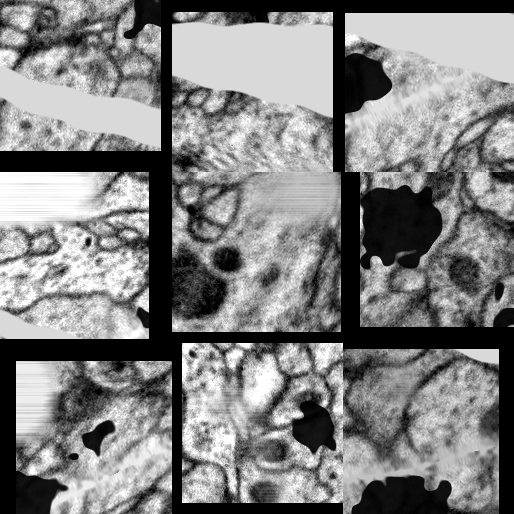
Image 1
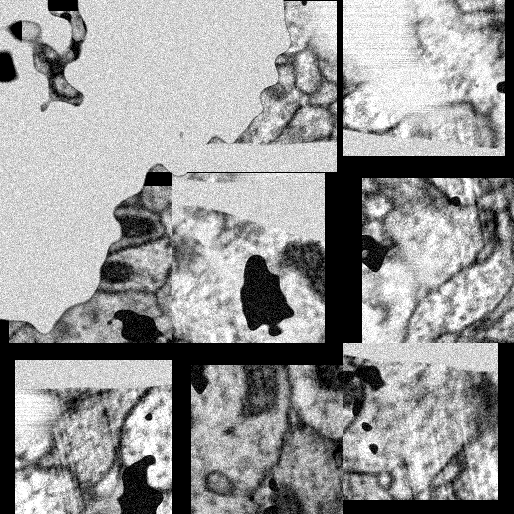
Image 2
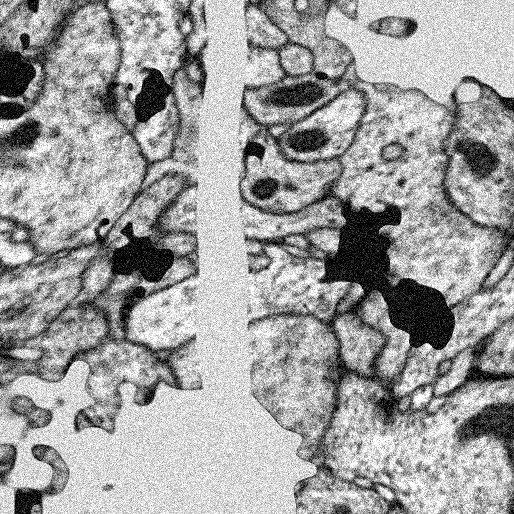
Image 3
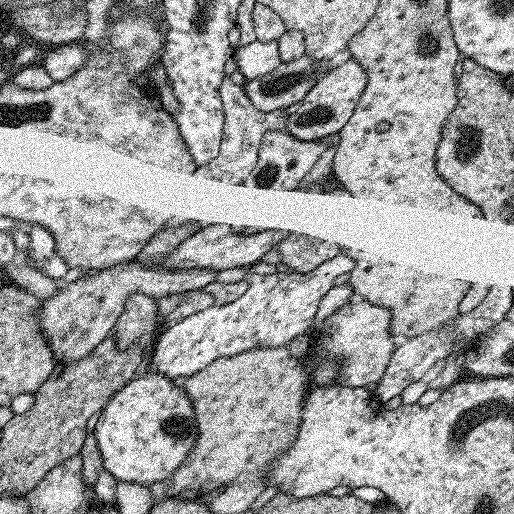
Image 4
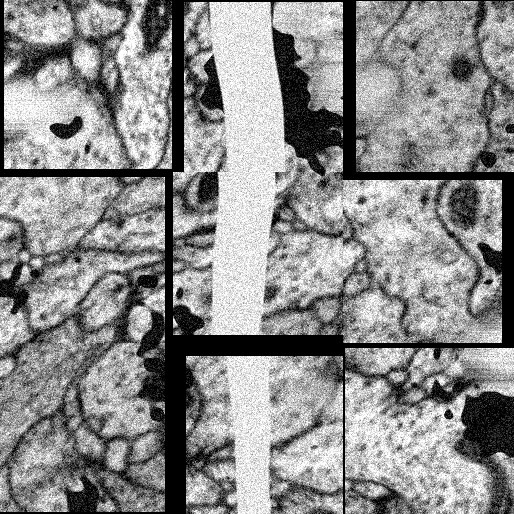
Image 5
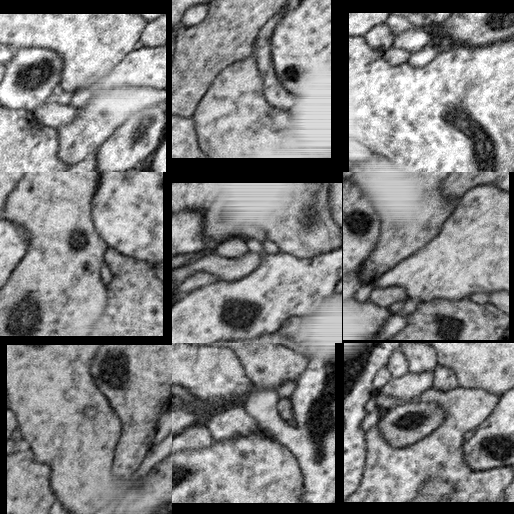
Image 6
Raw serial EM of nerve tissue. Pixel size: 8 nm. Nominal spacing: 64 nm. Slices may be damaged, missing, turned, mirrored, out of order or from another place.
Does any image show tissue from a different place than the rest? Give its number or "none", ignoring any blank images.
none

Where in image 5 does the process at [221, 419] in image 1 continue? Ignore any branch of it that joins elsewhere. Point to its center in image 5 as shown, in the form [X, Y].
[148, 46]

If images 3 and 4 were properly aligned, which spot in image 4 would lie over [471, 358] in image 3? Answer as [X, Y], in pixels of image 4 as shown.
[464, 360]

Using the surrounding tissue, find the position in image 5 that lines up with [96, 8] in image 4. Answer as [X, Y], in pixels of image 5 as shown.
[76, 11]

